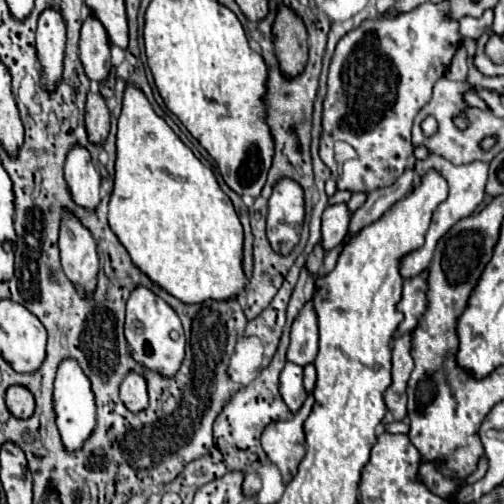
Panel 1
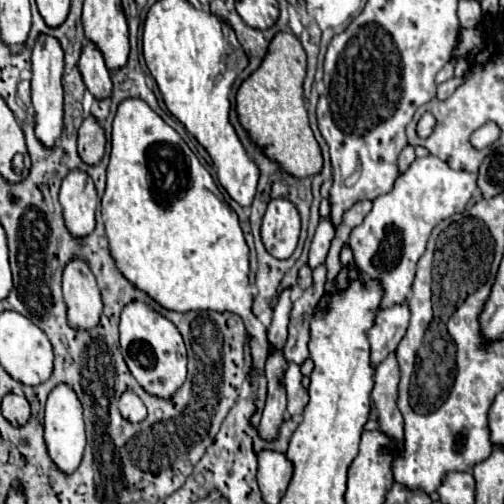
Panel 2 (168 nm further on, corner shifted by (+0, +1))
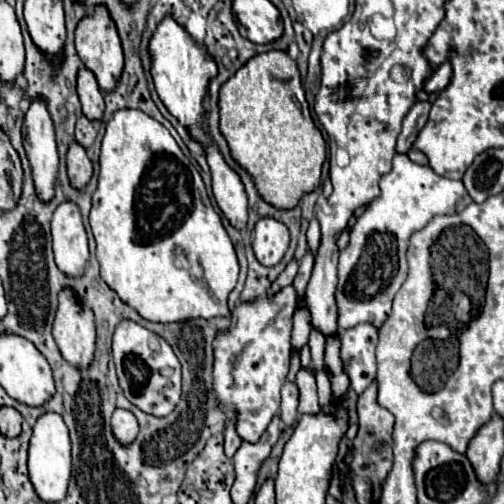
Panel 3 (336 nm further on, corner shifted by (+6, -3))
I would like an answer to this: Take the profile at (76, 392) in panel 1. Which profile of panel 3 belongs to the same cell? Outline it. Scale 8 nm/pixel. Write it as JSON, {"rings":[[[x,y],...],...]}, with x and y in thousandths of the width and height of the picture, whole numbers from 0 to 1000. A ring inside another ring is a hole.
{"rings":[[[89,819],[73,831],[58,875],[54,927],[58,927],[58,950],[65,958],[65,970],[81,994],[113,998],[133,982],[133,962],[141,950],[141,875],[137,875],[133,843],[121,835],[121,823]]]}

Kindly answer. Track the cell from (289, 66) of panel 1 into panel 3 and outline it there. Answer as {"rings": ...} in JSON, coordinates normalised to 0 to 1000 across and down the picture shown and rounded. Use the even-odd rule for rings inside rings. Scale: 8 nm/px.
{"rings":[[[565,101],[498,113],[438,169],[435,260],[454,288],[458,312],[498,347],[526,403],[550,415],[581,415],[605,383],[633,371],[645,276],[617,236],[589,125]]]}

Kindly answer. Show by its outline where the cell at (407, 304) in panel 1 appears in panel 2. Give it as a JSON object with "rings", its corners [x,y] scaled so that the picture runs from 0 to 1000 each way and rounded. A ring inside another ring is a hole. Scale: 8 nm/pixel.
{"rings":[[[808,601],[780,605],[780,609],[752,617],[744,645],[728,657],[728,669],[736,677],[736,720],[740,724],[752,724],[776,696],[788,692],[792,677],[808,661],[812,629],[815,629],[815,617]]]}

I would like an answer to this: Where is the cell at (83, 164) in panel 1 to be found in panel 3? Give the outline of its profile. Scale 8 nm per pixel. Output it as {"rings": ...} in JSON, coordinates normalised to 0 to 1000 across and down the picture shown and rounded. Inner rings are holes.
{"rings":[[[129,399],[113,411],[101,438],[101,466],[117,538],[133,550],[161,550],[177,514],[177,490],[153,407]]]}

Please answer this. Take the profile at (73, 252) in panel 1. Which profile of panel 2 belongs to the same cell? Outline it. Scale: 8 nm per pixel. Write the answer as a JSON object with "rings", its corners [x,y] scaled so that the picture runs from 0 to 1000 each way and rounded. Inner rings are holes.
{"rings":[[[149,510],[133,522],[125,538],[125,589],[141,649],[181,653],[192,645],[204,605],[188,546],[169,514]]]}

